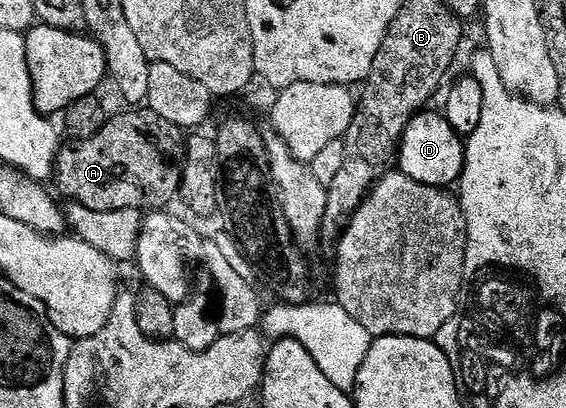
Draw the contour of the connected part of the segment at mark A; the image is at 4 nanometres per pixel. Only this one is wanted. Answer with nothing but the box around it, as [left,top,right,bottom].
[54,109,185,211]

